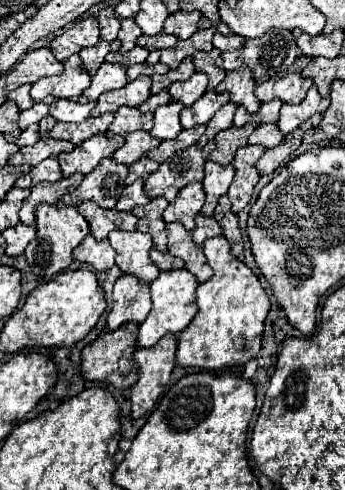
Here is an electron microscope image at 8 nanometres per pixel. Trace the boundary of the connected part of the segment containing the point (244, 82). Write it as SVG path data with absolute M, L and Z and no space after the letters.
M240 67L236 71L226 73L224 81L216 87L218 93L228 91L230 93L230 101L236 105L242 105L248 113L256 113L260 109L258 99L254 97L254 79L248 67Z

